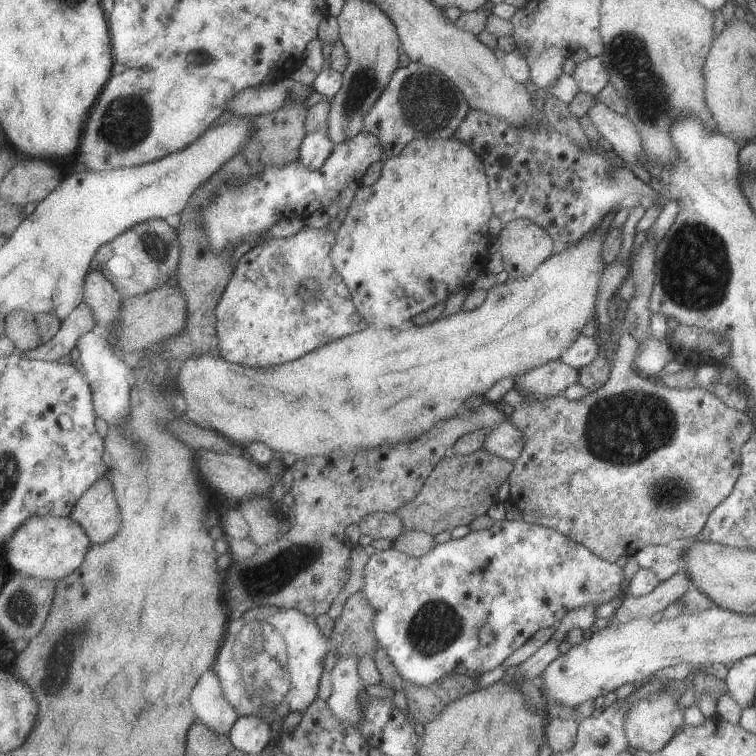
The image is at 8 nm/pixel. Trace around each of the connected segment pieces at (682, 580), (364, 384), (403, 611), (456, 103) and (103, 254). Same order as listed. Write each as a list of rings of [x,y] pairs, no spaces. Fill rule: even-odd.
[[[684,561],[677,562],[676,573],[667,577],[663,582],[646,595],[638,597],[626,594],[619,607],[614,610],[613,616],[618,623],[626,623],[634,618],[650,619],[655,612],[662,610],[671,602],[675,602],[687,591],[690,580],[684,571]]]
[[[617,208],[617,210],[613,210],[613,212],[607,213],[599,222],[599,225],[593,230],[593,232],[590,232],[585,238],[579,239],[578,241],[575,241],[574,243],[569,243],[564,248],[560,248],[555,253],[551,253],[543,262],[540,262],[536,267],[535,270],[525,278],[518,278],[518,279],[507,279],[503,283],[497,283],[495,286],[492,286],[489,288],[489,290],[486,290],[486,297],[483,301],[483,304],[481,306],[478,306],[477,308],[474,308],[473,310],[463,310],[461,309],[458,313],[453,313],[452,315],[449,315],[448,317],[445,317],[443,319],[439,319],[437,322],[428,324],[428,325],[413,325],[412,327],[405,329],[405,330],[399,330],[395,327],[385,327],[380,328],[377,327],[367,327],[365,330],[362,330],[358,333],[353,333],[350,335],[347,335],[346,337],[340,338],[339,340],[336,340],[335,342],[331,342],[331,344],[327,344],[327,346],[323,346],[323,348],[319,348],[319,350],[315,350],[315,352],[311,352],[311,354],[307,354],[307,356],[303,356],[303,358],[299,358],[299,360],[295,360],[295,362],[289,362],[289,364],[283,364],[283,366],[273,366],[273,368],[247,368],[247,366],[237,366],[237,364],[229,364],[227,360],[223,360],[223,358],[215,358],[215,356],[197,356],[197,358],[191,358],[191,360],[187,360],[185,362],[185,366],[179,370],[179,376],[177,376],[177,382],[179,382],[179,388],[181,388],[181,392],[183,392],[183,396],[187,398],[187,404],[189,404],[189,408],[191,410],[195,410],[195,412],[199,412],[199,414],[203,414],[211,424],[213,424],[213,428],[217,430],[217,432],[221,432],[221,434],[227,434],[227,438],[231,438],[233,442],[237,442],[237,444],[247,444],[251,438],[253,438],[253,442],[265,442],[265,444],[269,444],[271,448],[273,448],[274,451],[277,452],[278,455],[280,455],[283,452],[291,452],[295,454],[298,457],[301,458],[307,458],[307,456],[328,456],[330,454],[333,454],[335,451],[343,451],[343,452],[353,452],[353,451],[369,451],[370,449],[376,449],[377,447],[394,447],[401,443],[409,443],[411,441],[414,441],[415,439],[418,439],[419,437],[422,437],[424,434],[427,434],[430,430],[433,430],[433,427],[435,425],[438,425],[439,421],[444,421],[453,417],[456,417],[463,409],[465,409],[465,400],[467,398],[471,398],[471,396],[476,396],[480,400],[483,400],[483,396],[485,394],[485,391],[488,388],[491,388],[491,385],[494,385],[497,382],[502,381],[512,381],[515,375],[526,373],[527,371],[530,371],[531,369],[543,366],[544,364],[547,364],[551,361],[557,361],[559,360],[559,355],[564,351],[567,350],[571,346],[571,343],[579,336],[581,335],[579,332],[581,332],[581,328],[587,324],[587,322],[593,320],[596,318],[595,315],[595,296],[597,296],[597,290],[599,290],[599,278],[601,278],[601,274],[603,274],[603,268],[606,265],[604,263],[604,260],[602,259],[602,246],[603,241],[605,240],[606,234],[608,232],[608,228],[610,227],[609,224],[614,218],[616,212],[620,210],[621,208]]]
[[[494,521],[490,528],[480,531],[469,531],[465,536],[458,539],[451,538],[446,543],[438,544],[430,553],[422,557],[414,557],[401,552],[395,546],[379,547],[378,550],[369,557],[365,566],[365,582],[363,592],[369,599],[371,606],[376,610],[374,616],[374,631],[380,642],[380,647],[384,648],[396,672],[403,678],[403,682],[411,681],[416,685],[431,686],[435,681],[442,680],[443,677],[453,673],[462,675],[482,674],[499,666],[507,656],[515,652],[519,646],[527,642],[540,628],[554,626],[562,619],[562,616],[574,608],[581,608],[587,605],[597,605],[611,600],[618,591],[621,584],[621,567],[615,563],[597,558],[590,550],[587,550],[579,543],[573,542],[570,538],[563,536],[556,530],[541,526],[532,525],[525,521]]]
[[[412,61],[401,67],[387,85],[386,92],[367,113],[365,130],[381,139],[389,157],[400,155],[415,139],[448,139],[458,132],[469,103],[459,87],[440,70]]]
[[[151,219],[135,225],[126,233],[115,237],[115,240],[104,244],[96,254],[96,262],[99,265],[98,268],[107,275],[107,278],[118,287],[119,292],[126,298],[161,288],[171,278],[175,278],[181,254],[182,246],[179,244],[176,228],[173,228],[165,219]],[[115,256],[121,256],[135,266],[133,276],[125,278],[125,276],[113,273],[113,270],[109,268],[109,260]]]

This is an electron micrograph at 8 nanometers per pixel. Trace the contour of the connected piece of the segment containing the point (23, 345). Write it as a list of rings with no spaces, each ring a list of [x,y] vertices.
[[[14,310],[6,316],[6,335],[15,343],[17,351],[28,351],[42,343],[40,328],[34,312]]]

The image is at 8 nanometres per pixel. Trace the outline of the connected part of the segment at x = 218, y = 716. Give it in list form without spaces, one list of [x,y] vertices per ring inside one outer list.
[[[207,670],[199,680],[199,686],[193,694],[197,720],[215,729],[218,734],[230,734],[238,718],[241,717],[235,706],[228,701],[217,672]]]

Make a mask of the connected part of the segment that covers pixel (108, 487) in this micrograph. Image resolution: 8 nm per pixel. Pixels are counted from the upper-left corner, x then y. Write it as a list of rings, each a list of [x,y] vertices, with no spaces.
[[[109,473],[83,494],[71,516],[81,523],[93,545],[101,545],[117,537],[123,517]]]

